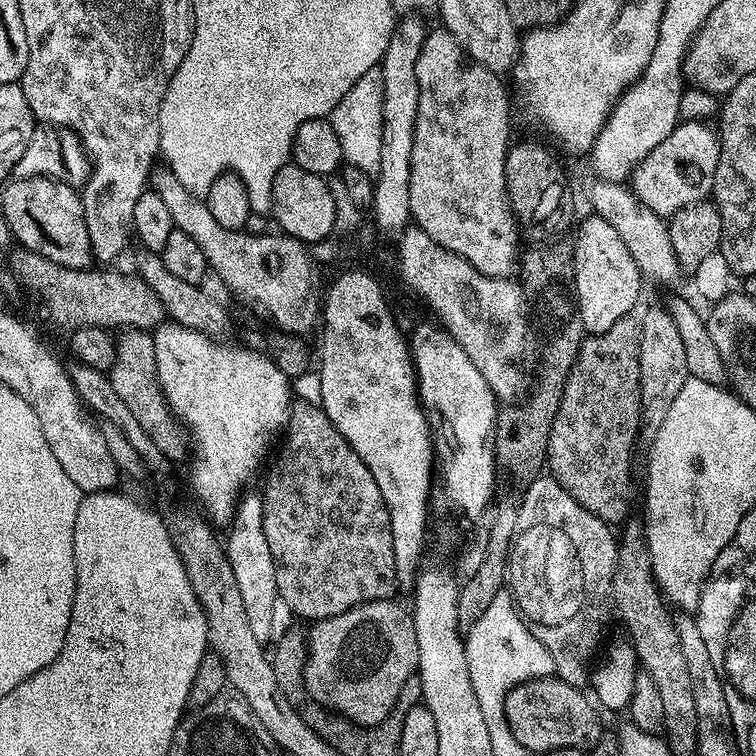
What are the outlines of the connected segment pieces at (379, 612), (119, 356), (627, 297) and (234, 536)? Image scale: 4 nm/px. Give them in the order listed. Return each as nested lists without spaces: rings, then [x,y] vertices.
[[[395,599],[371,600],[337,616],[317,620],[306,632],[306,659],[302,665],[304,688],[321,709],[343,716],[349,725],[383,725],[388,720],[402,686],[418,672],[418,638],[412,613]]]
[[[142,328],[121,331],[115,337],[116,361],[112,363],[106,375],[114,386],[115,392],[118,393],[118,398],[126,402],[126,407],[142,425],[142,430],[150,434],[154,446],[158,446],[158,450],[162,450],[162,454],[166,454],[166,458],[170,461],[179,462],[184,459],[187,461],[190,456],[190,437],[184,425],[172,415],[168,400],[164,397],[164,391],[160,389],[152,337],[151,331]]]
[[[588,214],[578,228],[579,224],[573,250],[576,302],[585,333],[605,332],[633,311],[632,307],[640,300],[642,277],[630,250],[626,250],[626,242],[622,242],[618,230],[606,218]]]
[[[248,490],[241,495],[236,504],[236,512],[226,528],[228,531],[226,551],[230,570],[234,570],[234,582],[238,582],[238,591],[242,593],[242,602],[246,609],[246,618],[250,621],[250,630],[254,630],[254,638],[258,638],[260,644],[267,645],[273,639],[272,619],[276,616],[278,597],[274,558],[270,554],[270,545],[266,542],[266,530],[262,530],[263,509],[264,497],[259,491]]]

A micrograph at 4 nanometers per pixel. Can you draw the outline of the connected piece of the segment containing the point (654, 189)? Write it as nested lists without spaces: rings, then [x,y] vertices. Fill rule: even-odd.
[[[685,119],[633,169],[630,177],[632,193],[654,214],[671,218],[678,210],[711,197],[714,174],[718,170],[720,137],[715,127],[707,126],[699,119]]]

